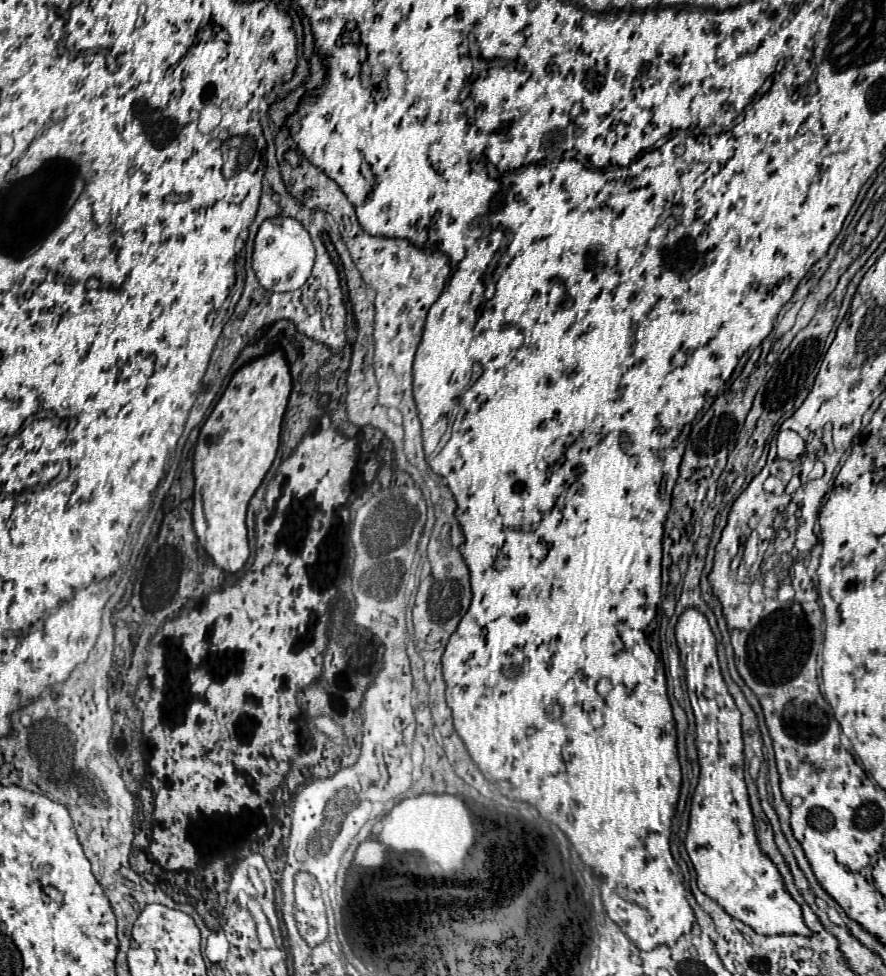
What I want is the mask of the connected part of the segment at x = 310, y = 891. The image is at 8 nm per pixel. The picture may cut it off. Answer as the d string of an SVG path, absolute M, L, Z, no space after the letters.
M298 872L294 876L294 894L296 894L294 918L298 924L298 932L308 942L308 946L316 946L328 936L320 884L312 874Z

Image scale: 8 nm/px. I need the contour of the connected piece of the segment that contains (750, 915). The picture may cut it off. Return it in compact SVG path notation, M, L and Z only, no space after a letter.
M688 608L678 618L676 642L686 672L690 704L696 716L700 780L692 796L686 850L698 874L698 888L716 900L732 918L742 920L758 934L810 936L810 930L800 916L800 906L784 890L778 870L766 856L762 856L756 842L752 810L744 784L740 712L722 680L716 640L708 620L698 610Z

